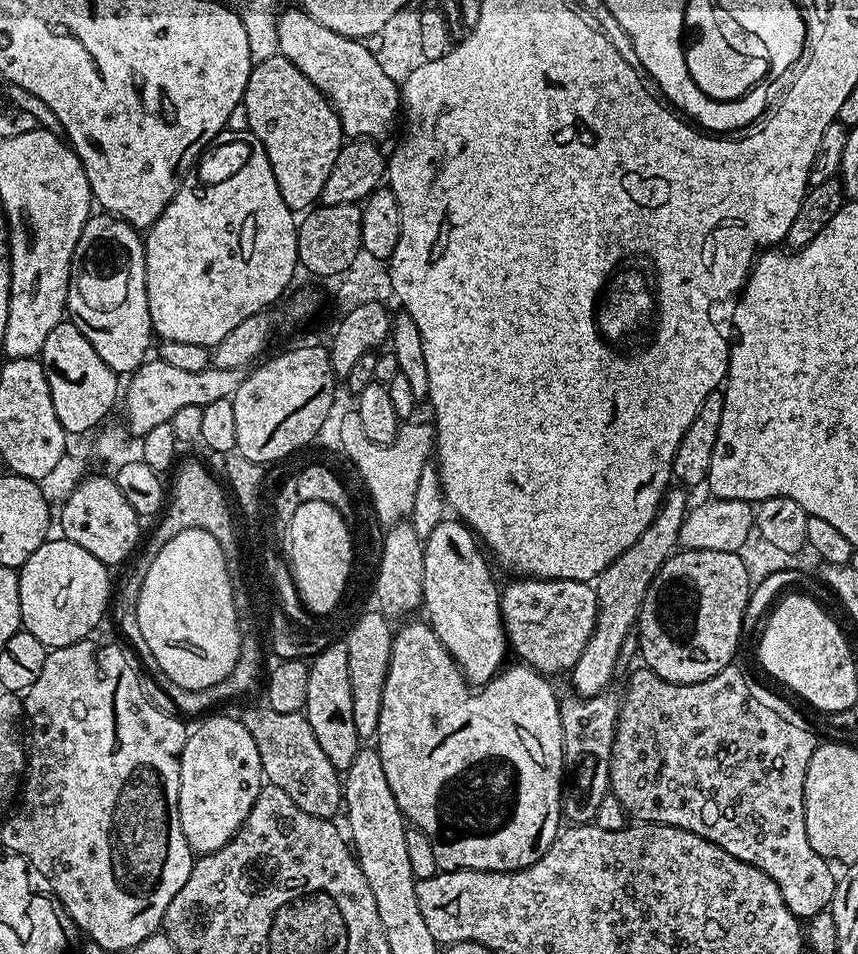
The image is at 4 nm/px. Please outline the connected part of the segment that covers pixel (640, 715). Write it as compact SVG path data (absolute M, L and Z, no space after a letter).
M639 670L640 672L634 673L626 688L625 696L622 696L620 712L619 712L619 722L616 724L616 732L614 738L614 746L612 747L612 761L610 762L610 792L618 798L618 802L622 802L625 812L628 813L629 817L635 818L640 822L647 822L649 824L669 824L675 828L681 828L687 832L693 832L698 834L702 838L706 838L710 842L717 844L722 850L726 850L726 854L734 854L734 858L738 858L742 862L746 862L750 866L754 866L758 870L765 872L773 882L778 886L778 890L782 890L782 898L786 902L786 906L791 912L798 918L810 918L814 914L825 911L831 905L834 894L836 893L836 885L838 883L837 873L832 873L833 865L829 863L827 859L824 859L818 855L815 850L810 846L810 840L807 838L806 834L806 814L804 813L804 787L806 786L806 772L808 763L811 760L812 752L815 751L818 745L818 738L815 734L808 729L808 724L803 720L802 717L796 716L792 720L792 724L779 712L776 708L771 708L754 689L751 688L748 683L750 682L749 677L745 676L724 676L721 672L717 676L711 676L708 680L703 680L697 684L678 684L670 683L668 680L658 678L656 674L647 670Z

